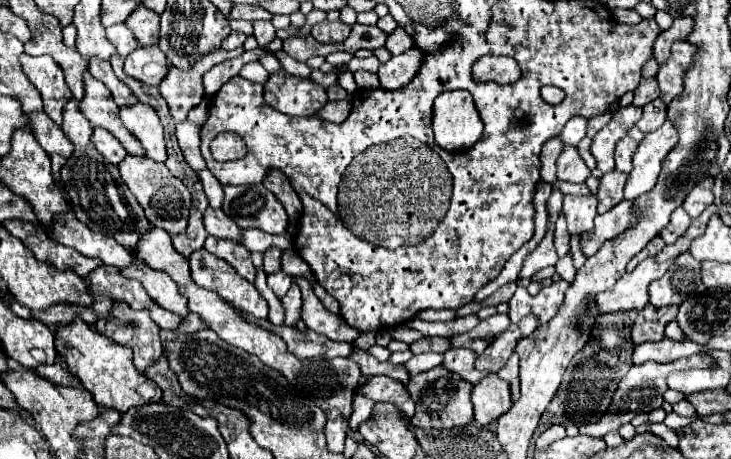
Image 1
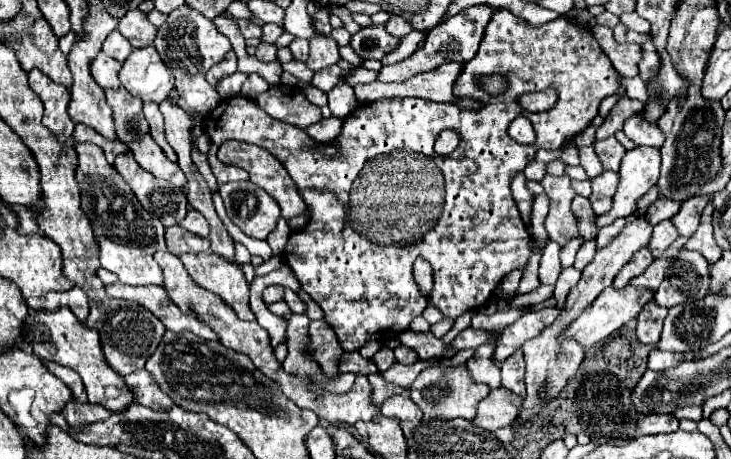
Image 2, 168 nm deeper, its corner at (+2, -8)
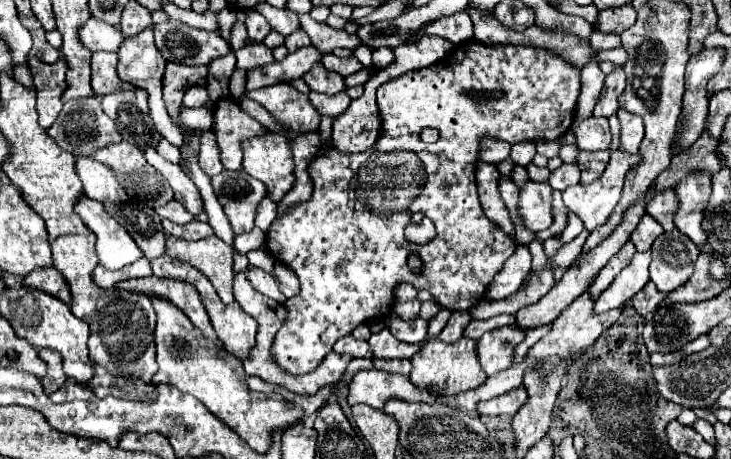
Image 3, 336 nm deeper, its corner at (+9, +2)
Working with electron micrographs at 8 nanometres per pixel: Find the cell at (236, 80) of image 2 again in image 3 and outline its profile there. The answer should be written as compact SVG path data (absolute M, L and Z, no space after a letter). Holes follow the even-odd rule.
M262 42L244 46L242 50L236 52L236 58L238 58L238 64L236 64L238 70L250 70L250 68L256 68L262 64L270 64L274 60L272 50Z

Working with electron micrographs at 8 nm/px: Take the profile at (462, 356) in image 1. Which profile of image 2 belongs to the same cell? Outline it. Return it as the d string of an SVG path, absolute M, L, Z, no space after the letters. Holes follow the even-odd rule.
M485 342L483 346L479 346L475 356L467 362L467 368L475 382L483 382L489 388L499 388L501 376L499 376L499 364L493 362L493 350L495 342Z

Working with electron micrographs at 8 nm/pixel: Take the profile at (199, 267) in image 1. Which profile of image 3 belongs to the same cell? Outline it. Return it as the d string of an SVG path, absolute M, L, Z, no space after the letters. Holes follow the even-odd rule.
M170 236L166 240L166 252L172 258L178 258L178 260L198 268L212 282L218 296L226 304L234 302L234 294L232 294L234 250L232 250L232 246L224 244L216 236L196 240L196 242L188 242L188 240L180 240L180 238Z

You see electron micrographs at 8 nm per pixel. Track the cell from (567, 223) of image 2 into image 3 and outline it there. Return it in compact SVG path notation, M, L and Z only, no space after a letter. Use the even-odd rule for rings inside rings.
M528 182L520 192L520 214L526 226L534 232L552 226L552 186L548 182Z

